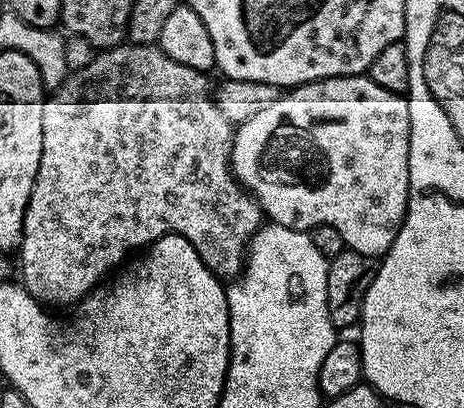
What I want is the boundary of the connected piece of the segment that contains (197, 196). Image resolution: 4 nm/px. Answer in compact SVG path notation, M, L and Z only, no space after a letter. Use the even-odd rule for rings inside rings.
M123 43L99 52L92 59L92 63L88 63L88 67L71 72L62 86L53 90L52 95L47 96L44 107L44 147L40 155L40 171L36 171L32 195L28 199L28 211L24 215L20 246L20 254L22 253L20 281L37 301L41 301L47 307L77 306L86 294L94 292L101 282L98 280L105 273L113 274L123 264L121 261L133 249L145 250L169 233L188 239L188 243L196 247L200 259L204 259L204 263L213 271L215 277L234 279L241 274L246 264L250 241L264 224L264 214L261 206L258 205L258 200L238 182L234 177L233 169L230 168L230 152L234 149L236 129L225 118L224 111L220 111L215 94L212 92L212 85L210 89L210 79L207 74L196 71L192 67L184 67L184 63L176 63L176 59L168 59L168 55L164 55L164 51L159 49L157 44Z

